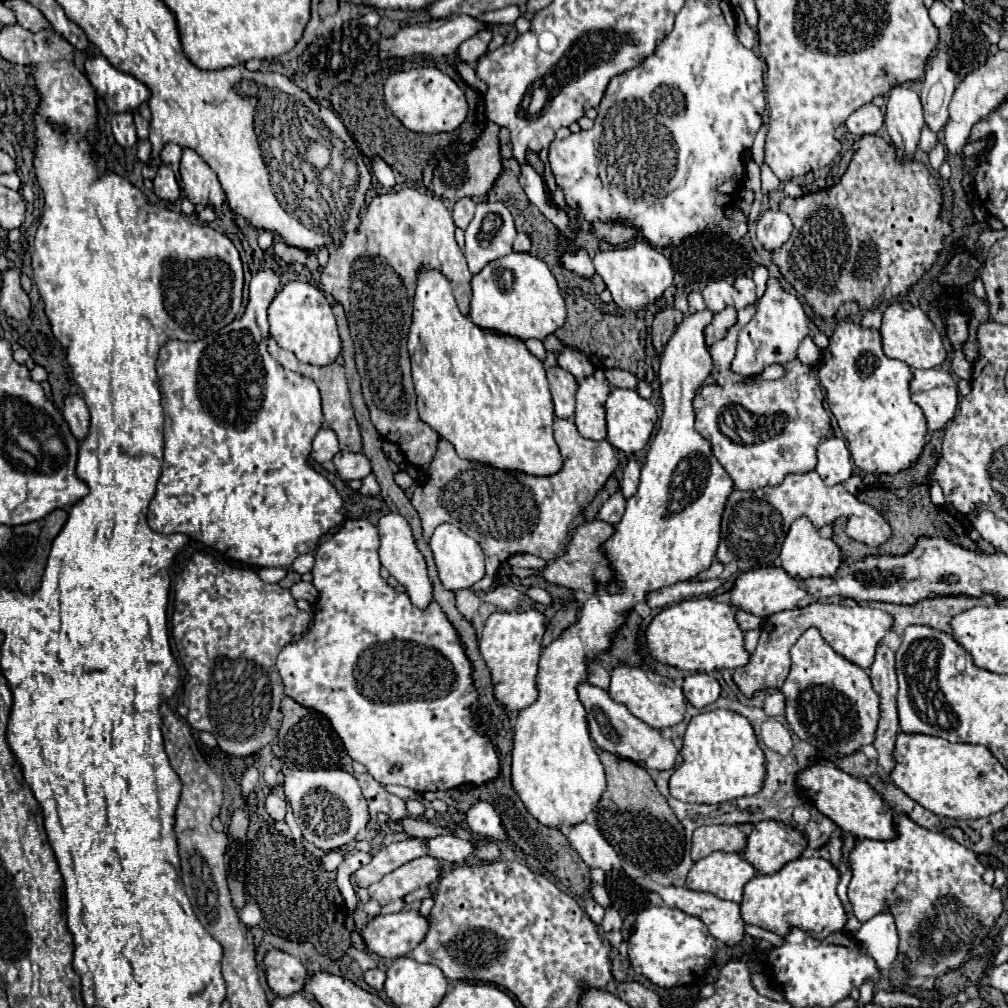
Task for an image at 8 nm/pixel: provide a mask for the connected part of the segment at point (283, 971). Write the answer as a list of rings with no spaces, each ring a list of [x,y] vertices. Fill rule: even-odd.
[[[268,950],[264,956],[264,972],[270,990],[278,996],[290,996],[300,992],[308,980],[308,972],[304,964],[282,950]]]

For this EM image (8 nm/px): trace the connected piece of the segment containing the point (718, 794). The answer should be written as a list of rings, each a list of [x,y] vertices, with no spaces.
[[[710,710],[694,716],[686,728],[682,748],[682,762],[672,770],[668,790],[682,802],[720,804],[740,796],[760,792],[766,758],[758,746],[750,722],[732,710]]]

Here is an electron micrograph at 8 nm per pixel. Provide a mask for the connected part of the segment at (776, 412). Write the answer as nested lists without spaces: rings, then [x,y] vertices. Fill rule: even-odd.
[[[758,265],[753,269],[752,279],[756,285],[756,294],[758,296],[757,301],[755,304],[739,310],[737,323],[732,327],[732,329],[729,330],[729,333],[727,333],[725,338],[711,346],[710,354],[714,365],[712,375],[716,377],[716,380],[714,380],[714,384],[706,384],[706,386],[702,386],[702,388],[698,390],[698,394],[696,394],[696,398],[694,398],[694,410],[696,410],[696,430],[698,430],[698,432],[700,432],[700,434],[702,434],[702,436],[704,436],[704,438],[706,438],[706,440],[712,444],[714,456],[716,456],[716,458],[718,458],[718,462],[724,466],[724,470],[730,474],[730,478],[734,480],[734,486],[736,486],[738,490],[758,490],[758,488],[764,488],[764,486],[780,486],[780,482],[782,482],[782,480],[784,480],[788,474],[806,474],[806,472],[812,472],[812,470],[816,468],[816,446],[818,446],[820,442],[824,442],[826,438],[832,438],[832,436],[834,436],[830,416],[828,416],[828,412],[824,410],[824,396],[822,396],[822,388],[820,388],[818,380],[814,378],[812,370],[810,370],[808,366],[804,366],[800,360],[792,360],[792,362],[784,364],[784,366],[788,368],[788,374],[786,374],[784,378],[780,378],[780,380],[774,380],[774,382],[768,382],[768,380],[756,380],[756,382],[752,382],[752,384],[746,384],[746,380],[750,380],[750,378],[738,376],[738,374],[730,370],[730,364],[736,353],[739,330],[742,329],[756,313],[756,304],[758,304],[758,300],[765,292],[768,278],[769,274],[766,267]]]

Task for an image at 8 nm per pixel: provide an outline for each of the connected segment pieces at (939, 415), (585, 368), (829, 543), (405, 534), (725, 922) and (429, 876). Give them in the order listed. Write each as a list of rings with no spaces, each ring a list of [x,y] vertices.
[[[942,368],[914,370],[910,396],[922,408],[928,420],[928,430],[938,430],[956,414],[958,378]]]
[[[568,346],[558,354],[558,366],[568,370],[576,378],[586,378],[588,374],[594,372],[594,366],[588,360],[588,356],[580,354],[580,350],[574,350]]]
[[[798,518],[790,526],[790,532],[786,534],[786,540],[782,544],[780,552],[780,564],[782,568],[792,576],[792,578],[824,578],[824,576],[834,576],[838,566],[840,566],[840,548],[836,546],[834,540],[826,540],[818,534],[818,530],[812,526],[808,518]]]
[[[390,512],[390,514],[384,514],[378,520],[378,532],[380,532],[380,538],[382,538],[382,544],[380,544],[380,562],[382,562],[382,566],[390,572],[392,578],[398,580],[398,584],[402,584],[406,588],[406,594],[410,596],[414,606],[418,606],[422,610],[428,608],[428,604],[434,600],[434,596],[432,596],[434,588],[432,588],[432,582],[428,578],[426,560],[414,544],[410,524],[406,522],[404,516]]]
[[[646,880],[642,882],[644,888],[648,892],[656,892],[658,896],[662,896],[664,904],[666,906],[674,906],[674,908],[680,908],[682,912],[686,914],[692,914],[692,916],[698,916],[710,930],[710,934],[720,940],[722,944],[726,946],[738,946],[744,938],[744,920],[740,916],[740,906],[736,902],[728,902],[728,900],[722,900],[722,898],[716,898],[714,894],[706,894],[706,892],[694,892],[694,890],[688,890],[688,888],[674,888],[674,886],[662,886],[654,880]]]
[[[422,856],[386,874],[380,882],[372,884],[368,892],[372,900],[376,900],[380,906],[386,906],[422,886],[436,882],[438,878],[440,878],[440,862],[434,856]]]

